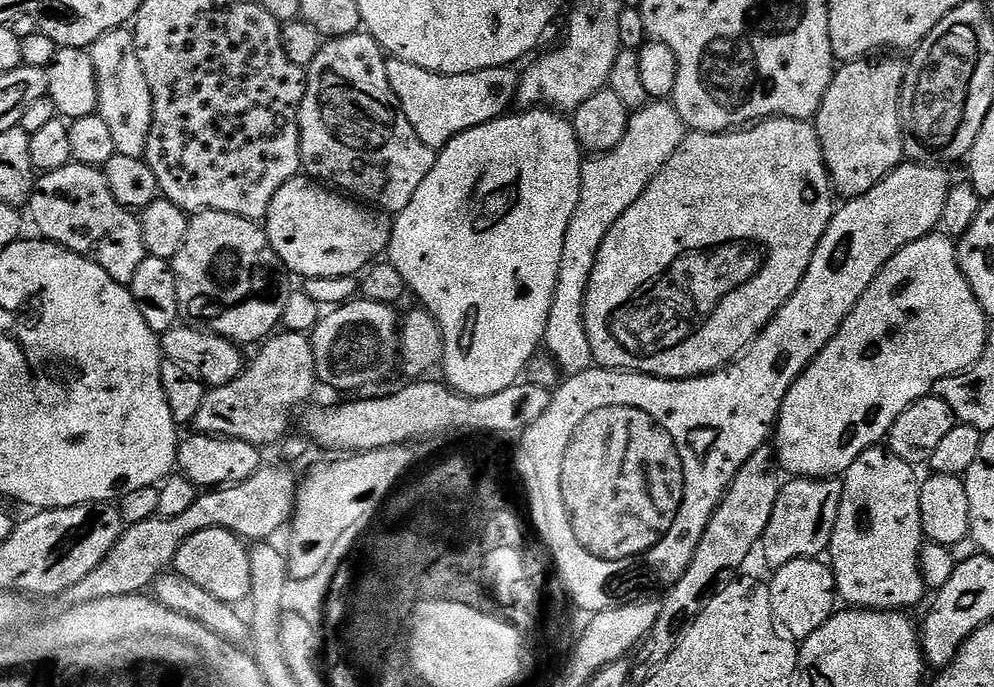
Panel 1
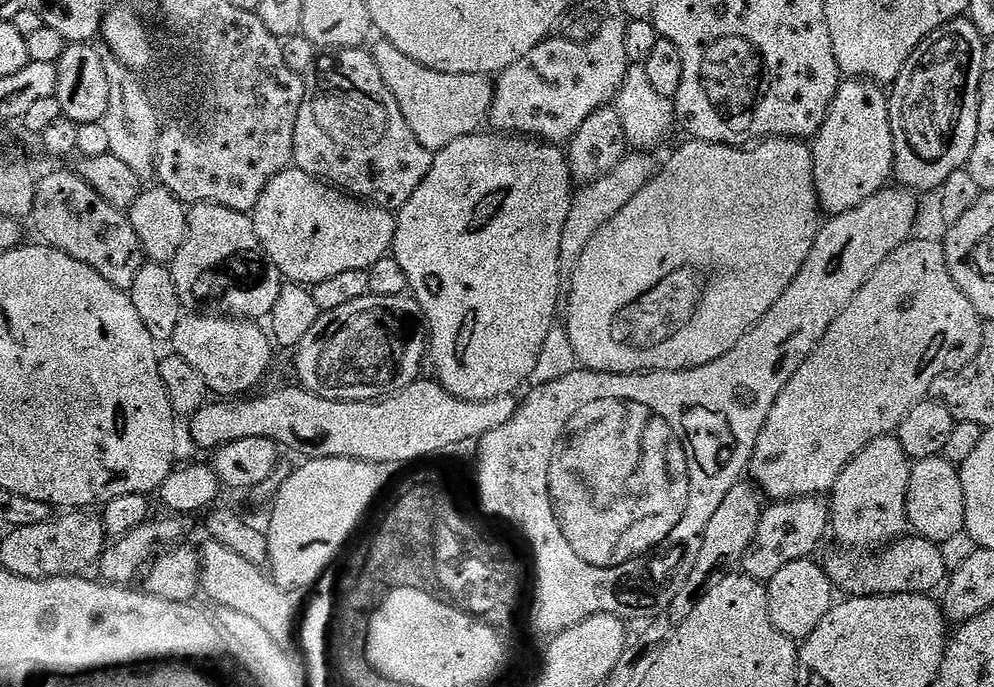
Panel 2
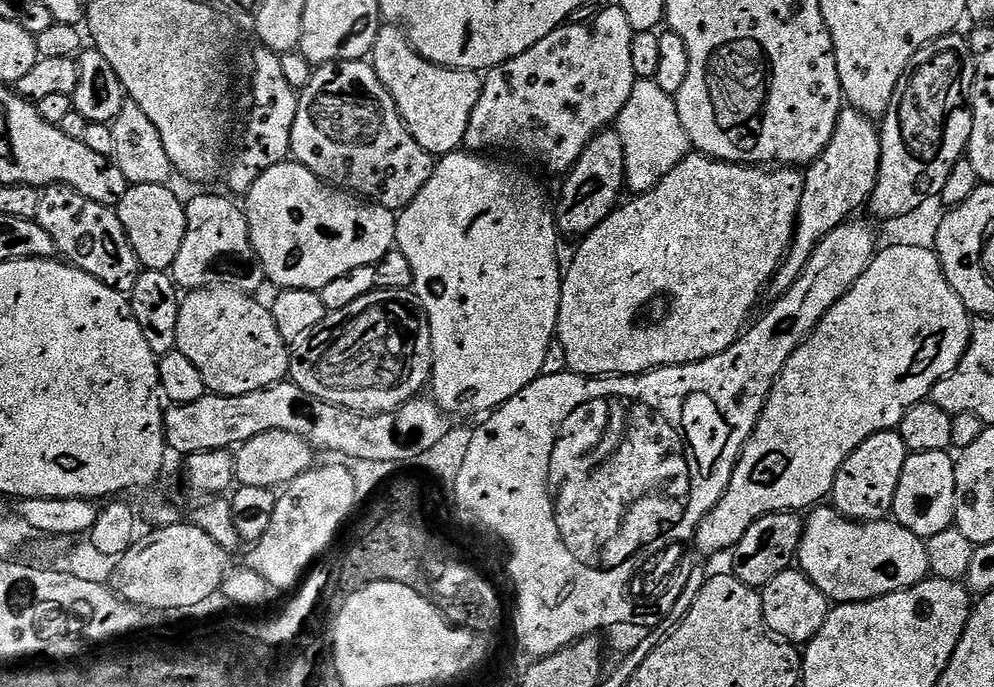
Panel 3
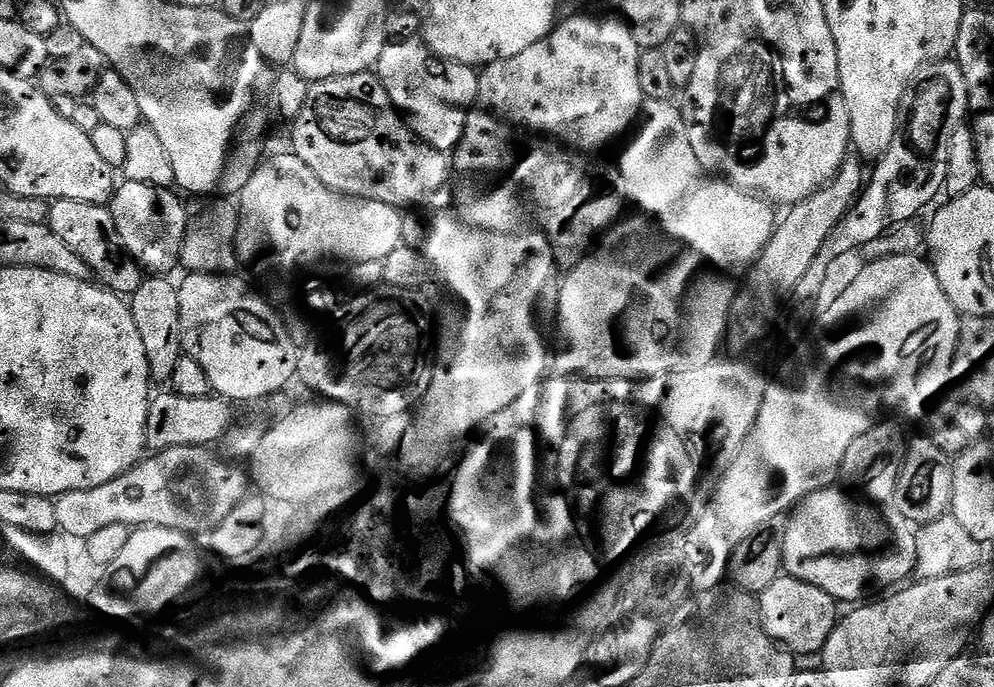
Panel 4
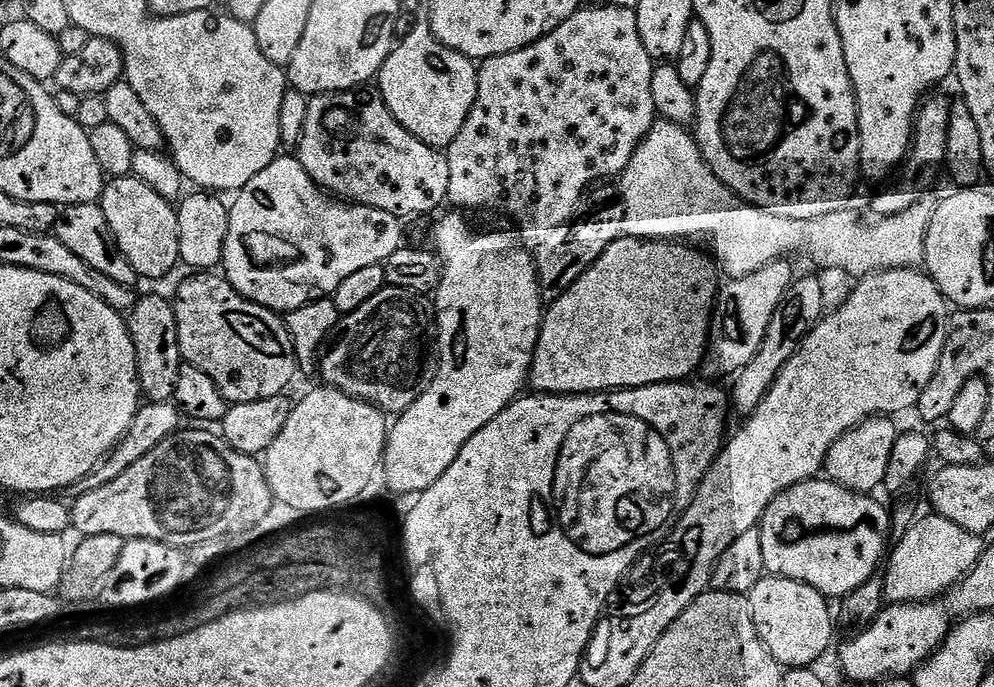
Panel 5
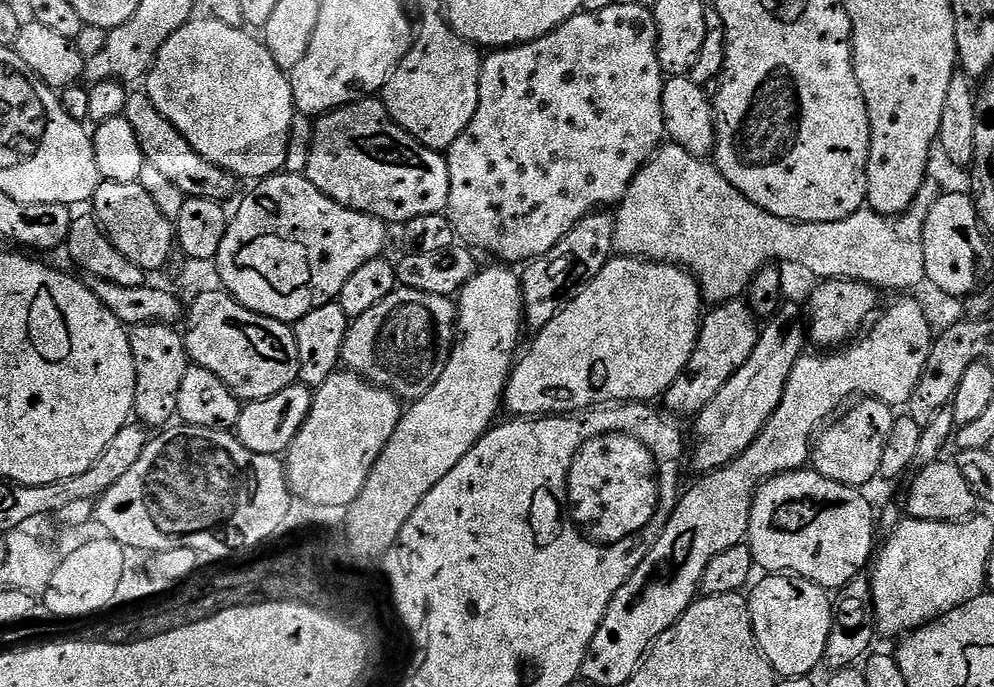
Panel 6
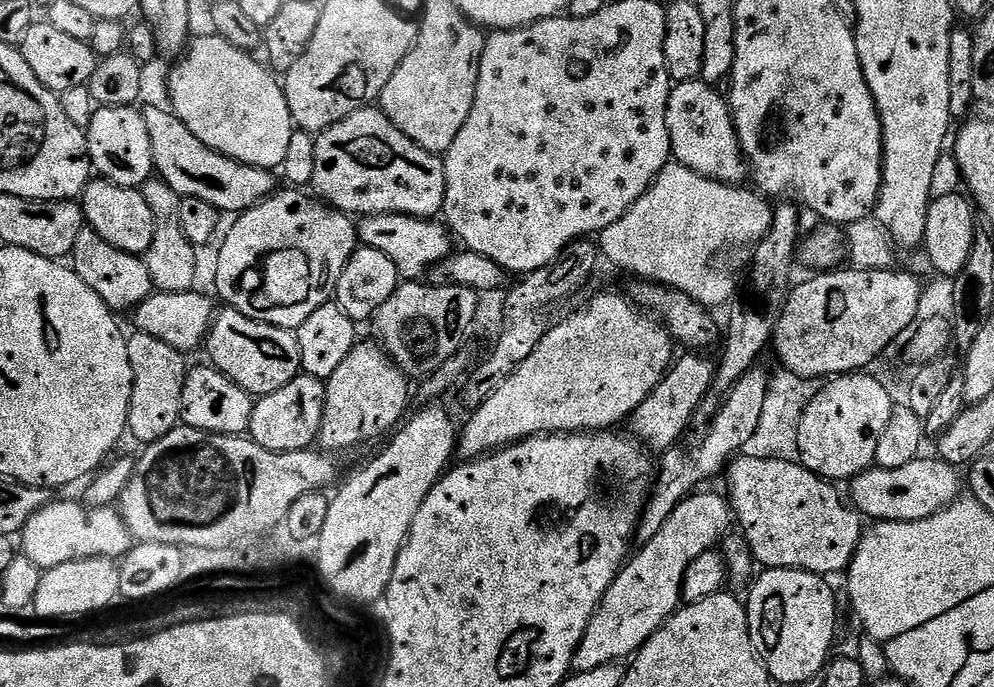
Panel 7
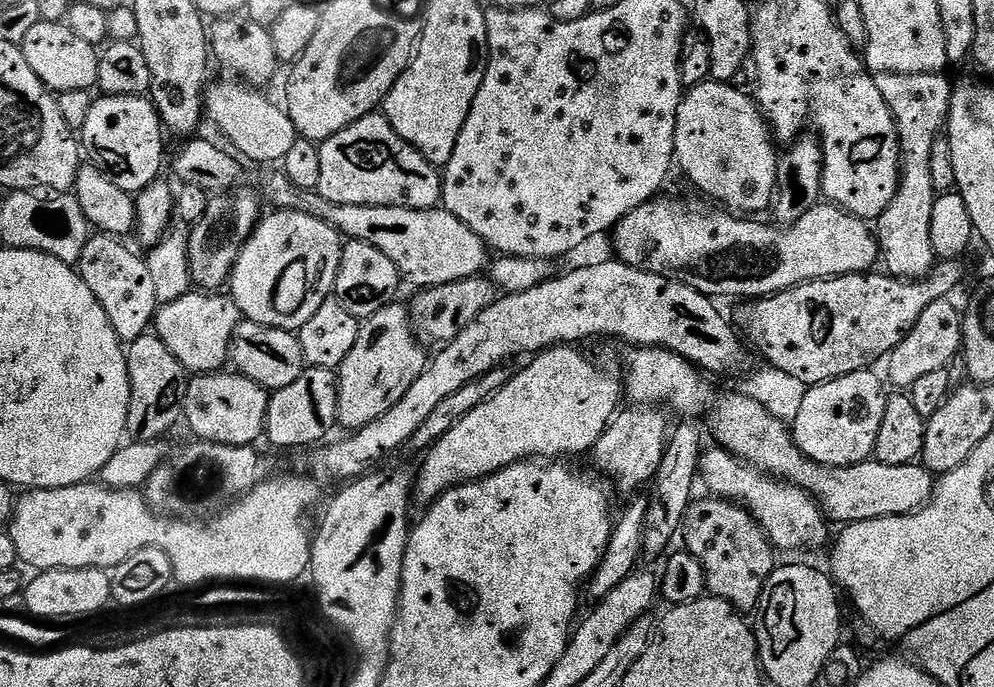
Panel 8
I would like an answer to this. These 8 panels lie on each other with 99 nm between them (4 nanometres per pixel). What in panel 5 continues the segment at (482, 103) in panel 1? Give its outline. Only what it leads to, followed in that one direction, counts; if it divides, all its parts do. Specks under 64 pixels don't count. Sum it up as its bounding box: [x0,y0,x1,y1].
[378,26,478,149]

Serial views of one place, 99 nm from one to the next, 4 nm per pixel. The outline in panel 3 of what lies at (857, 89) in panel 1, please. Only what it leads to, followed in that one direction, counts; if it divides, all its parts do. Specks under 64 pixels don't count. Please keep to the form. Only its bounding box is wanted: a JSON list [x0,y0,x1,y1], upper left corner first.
[771,107,881,294]

